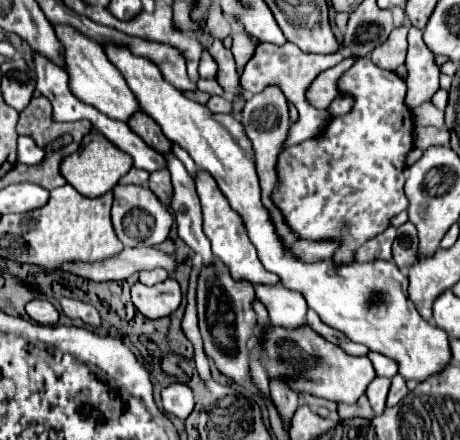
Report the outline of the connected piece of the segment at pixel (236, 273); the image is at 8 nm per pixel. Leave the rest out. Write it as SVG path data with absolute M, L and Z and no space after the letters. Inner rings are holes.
M198 169L198 175L196 175L196 191L198 191L200 203L202 203L202 213L204 213L204 233L212 241L212 251L214 251L216 259L220 259L228 267L232 279L248 281L252 285L278 285L280 277L266 271L264 265L260 263L256 247L248 239L242 217L228 205L226 197L220 193L216 181L212 181L212 177L202 169Z

